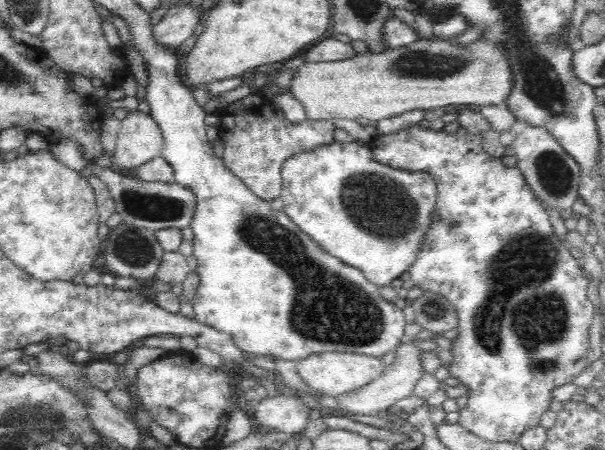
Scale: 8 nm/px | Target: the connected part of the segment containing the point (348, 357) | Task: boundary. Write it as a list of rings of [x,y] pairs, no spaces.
[[[328,350],[304,357],[295,363],[296,373],[310,389],[318,394],[337,396],[355,391],[377,379],[384,371],[385,365],[381,359],[354,353]]]

